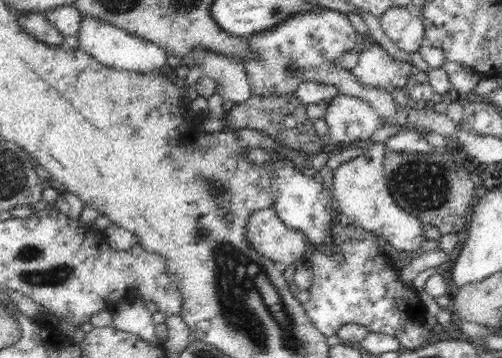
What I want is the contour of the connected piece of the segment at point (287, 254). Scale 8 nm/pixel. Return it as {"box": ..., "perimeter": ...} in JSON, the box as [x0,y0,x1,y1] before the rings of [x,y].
{"box":[245,208,307,267],"perimeter":[[[272,208],[254,211],[250,215],[245,238],[252,250],[280,267],[303,262],[307,240],[301,232],[280,222]]]}

